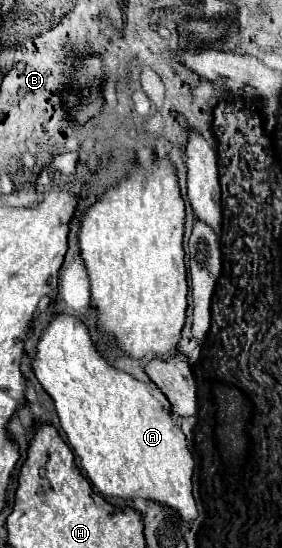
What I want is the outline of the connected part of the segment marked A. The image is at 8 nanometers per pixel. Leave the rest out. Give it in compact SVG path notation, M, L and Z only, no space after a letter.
M60 314L50 322L38 342L38 352L32 366L38 382L54 400L60 426L66 432L70 446L80 456L80 464L96 492L104 498L120 498L124 502L132 502L136 496L144 498L172 510L184 526L190 526L196 518L190 480L194 458L186 446L182 430L178 428L178 420L170 416L164 394L160 394L152 382L140 382L124 372L118 372L114 366L108 366L102 354L94 348L88 328L78 318L68 314Z

